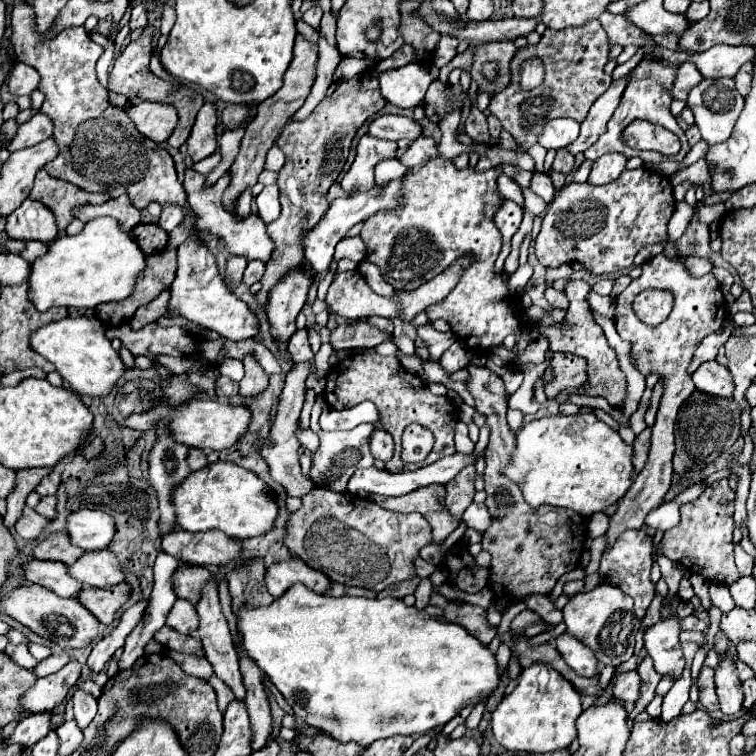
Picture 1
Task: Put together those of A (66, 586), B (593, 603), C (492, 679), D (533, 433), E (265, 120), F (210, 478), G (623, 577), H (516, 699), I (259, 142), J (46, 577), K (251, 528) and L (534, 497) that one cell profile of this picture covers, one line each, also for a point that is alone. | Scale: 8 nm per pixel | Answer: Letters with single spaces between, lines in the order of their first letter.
A J
B
C
D L
E I
F K
G
H

